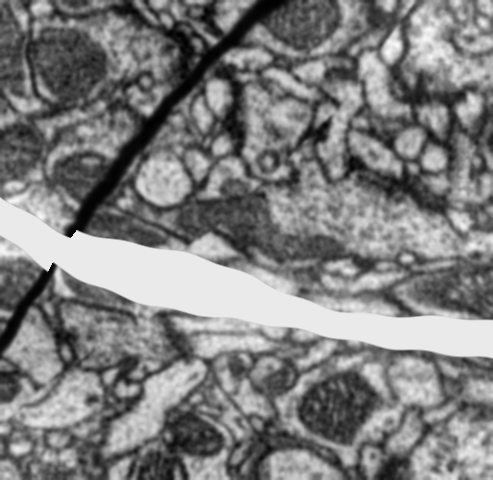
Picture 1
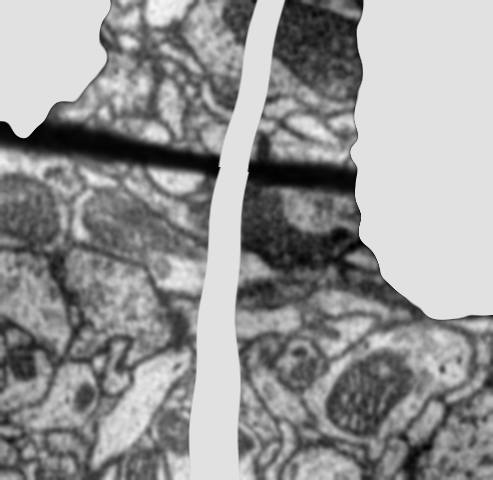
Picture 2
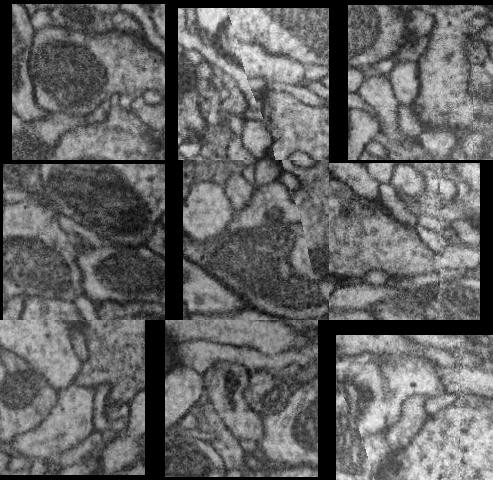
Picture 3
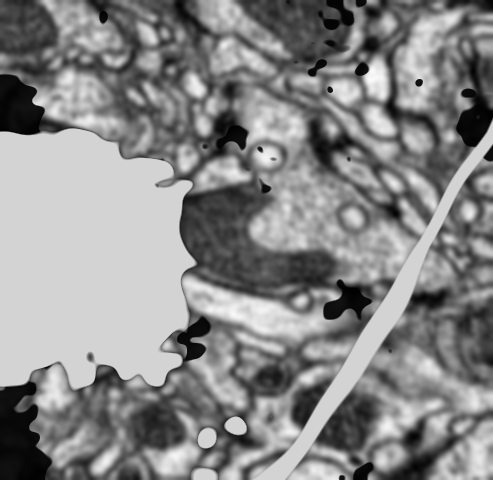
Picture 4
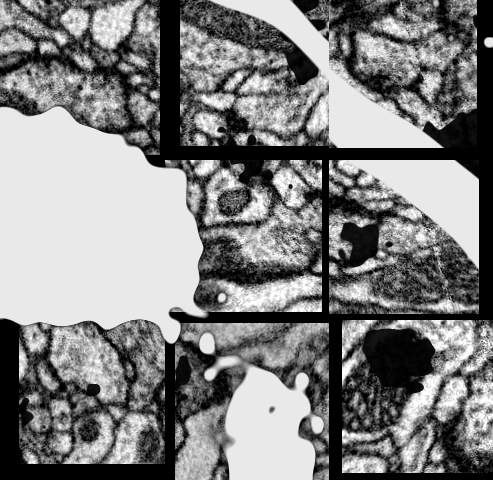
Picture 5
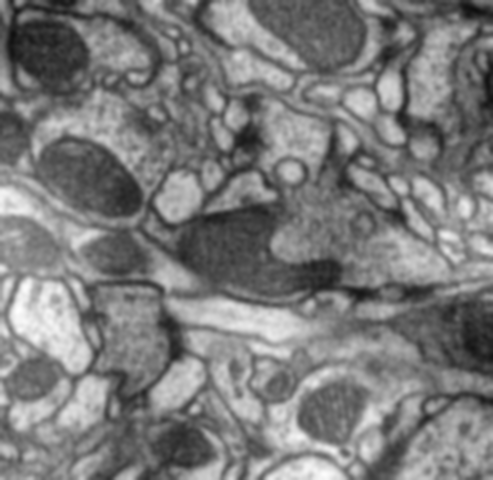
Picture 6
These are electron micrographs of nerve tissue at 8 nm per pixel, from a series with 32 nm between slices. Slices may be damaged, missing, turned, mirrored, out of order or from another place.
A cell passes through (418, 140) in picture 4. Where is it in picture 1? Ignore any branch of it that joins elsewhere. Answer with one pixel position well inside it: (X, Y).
(438, 116)

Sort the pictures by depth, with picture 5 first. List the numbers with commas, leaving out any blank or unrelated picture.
5, 2, 1, 3, 6, 4

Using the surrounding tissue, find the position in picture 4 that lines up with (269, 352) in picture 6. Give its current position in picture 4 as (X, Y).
(258, 344)

